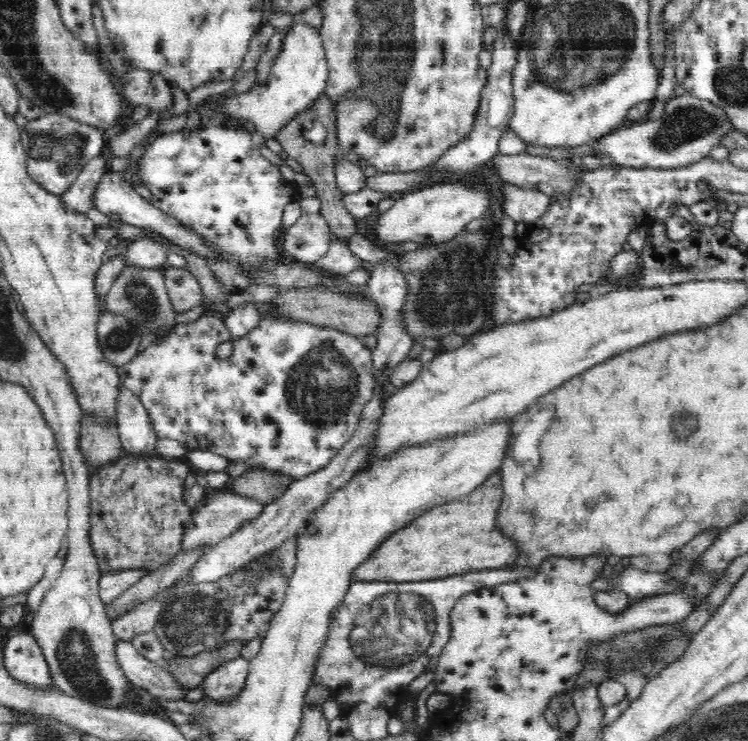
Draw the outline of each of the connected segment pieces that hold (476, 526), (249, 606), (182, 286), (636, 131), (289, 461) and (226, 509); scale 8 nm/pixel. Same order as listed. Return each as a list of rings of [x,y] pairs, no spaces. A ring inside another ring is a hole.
[[[499,472],[498,476],[501,476],[501,480],[490,480],[490,484],[486,484],[486,488],[476,488],[474,496],[470,496],[470,500],[462,500],[462,504],[442,504],[441,506],[431,508],[429,511],[421,513],[419,517],[411,520],[404,528],[397,530],[392,536],[389,536],[375,549],[375,552],[371,554],[370,558],[366,559],[362,564],[359,564],[354,572],[351,572],[351,580],[356,582],[421,582],[422,580],[436,580],[447,578],[450,576],[464,574],[472,571],[493,570],[502,569],[509,566],[514,562],[516,558],[516,547],[507,540],[497,526],[498,509],[502,502],[502,474]]]
[[[252,566],[241,567],[215,581],[178,584],[162,600],[162,612],[153,628],[156,638],[164,646],[163,660],[172,657],[192,658],[200,652],[208,652],[208,648],[216,650],[218,646],[224,646],[230,640],[240,640],[246,644],[250,644],[250,640],[256,640],[256,636],[258,640],[262,640],[270,628],[272,616],[280,610],[284,602],[287,588],[288,578],[284,578],[280,568],[260,578],[254,574]]]
[[[167,266],[164,268],[165,287],[174,310],[186,312],[203,304],[200,283],[188,269]]]
[[[687,92],[670,99],[658,120],[622,127],[597,139],[593,155],[600,159],[607,156],[622,168],[682,168],[708,156],[712,148],[721,144],[720,139],[732,130],[721,108]]]
[[[204,312],[196,321],[189,323],[180,323],[174,332],[168,336],[154,341],[143,351],[138,352],[136,356],[121,366],[117,371],[121,386],[132,391],[142,401],[144,409],[150,414],[152,429],[160,439],[172,439],[187,453],[196,450],[210,450],[214,454],[230,458],[229,462],[244,462],[250,468],[262,468],[266,471],[274,471],[286,477],[292,477],[294,481],[299,478],[305,478],[324,468],[337,453],[347,444],[354,436],[354,431],[360,424],[360,418],[364,413],[364,405],[371,399],[375,392],[377,380],[373,371],[373,360],[371,349],[368,349],[363,343],[362,338],[333,330],[333,328],[314,327],[311,324],[295,322],[279,315],[270,315],[269,319],[260,319],[259,325],[252,332],[234,338],[229,333],[225,321],[221,320],[215,312]],[[222,342],[232,342],[233,351],[227,359],[216,357],[216,348]]]
[[[225,488],[219,491],[206,497],[196,510],[192,510],[192,524],[186,528],[186,534],[182,538],[181,552],[216,546],[220,540],[236,532],[244,521],[256,518],[264,510],[264,504],[238,496],[234,491],[228,492]]]

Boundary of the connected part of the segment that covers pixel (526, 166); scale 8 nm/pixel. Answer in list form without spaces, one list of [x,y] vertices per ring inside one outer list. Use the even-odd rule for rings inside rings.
[[[523,151],[516,155],[503,155],[498,153],[492,158],[492,166],[496,174],[508,184],[514,184],[522,188],[529,188],[538,192],[546,193],[551,198],[566,195],[570,192],[570,188],[574,188],[577,184],[579,176],[583,173],[579,168],[575,168],[571,162],[572,158],[564,158],[564,160],[554,160],[549,156],[534,156]]]

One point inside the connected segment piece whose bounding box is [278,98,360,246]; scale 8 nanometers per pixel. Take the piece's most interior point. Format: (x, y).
(311, 140)

